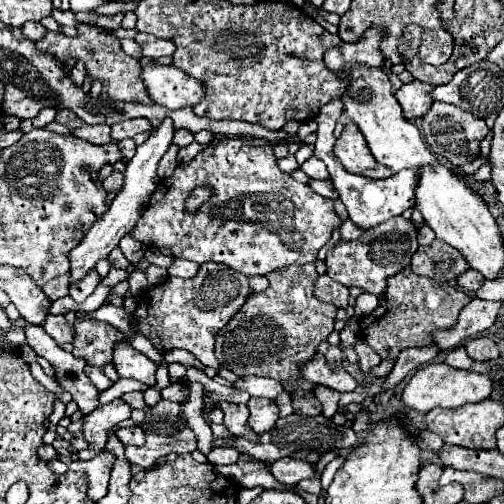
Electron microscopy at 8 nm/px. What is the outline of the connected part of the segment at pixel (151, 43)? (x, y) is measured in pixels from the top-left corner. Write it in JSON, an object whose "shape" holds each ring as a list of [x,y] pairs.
{"shape":[[[140,34],[134,38],[134,42],[138,42],[142,46],[142,56],[146,58],[160,58],[160,56],[172,56],[176,46],[170,40],[162,40],[150,34]]]}

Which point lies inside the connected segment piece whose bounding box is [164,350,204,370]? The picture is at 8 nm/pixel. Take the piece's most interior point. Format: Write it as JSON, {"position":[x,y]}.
{"position":[182,357]}

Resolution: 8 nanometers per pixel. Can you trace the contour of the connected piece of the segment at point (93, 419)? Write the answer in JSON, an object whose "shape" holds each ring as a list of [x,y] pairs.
{"shape":[[[112,400],[110,404],[104,404],[98,410],[94,410],[92,414],[88,414],[84,418],[84,426],[82,426],[82,434],[84,434],[84,440],[88,442],[88,448],[78,452],[80,460],[90,460],[100,450],[104,450],[106,432],[112,426],[116,426],[118,422],[128,420],[130,412],[132,410],[128,404],[124,404],[124,400]]]}

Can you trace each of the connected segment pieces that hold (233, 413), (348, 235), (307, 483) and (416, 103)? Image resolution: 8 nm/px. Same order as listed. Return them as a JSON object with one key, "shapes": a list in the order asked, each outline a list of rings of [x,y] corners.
{"shapes":[[[[222,402],[220,410],[224,412],[224,426],[234,436],[242,436],[246,440],[256,440],[258,438],[258,434],[254,434],[252,428],[248,426],[248,406],[246,404]]],[[[346,220],[346,222],[342,224],[342,228],[340,228],[340,234],[342,234],[342,238],[346,238],[346,240],[358,238],[358,236],[362,236],[364,232],[366,232],[366,230],[360,228],[360,226],[356,226],[352,220]]],[[[302,480],[300,484],[298,484],[298,488],[300,490],[304,490],[304,492],[310,492],[310,494],[314,494],[314,496],[326,496],[326,492],[322,490],[322,484],[320,484],[320,480]]],[[[410,82],[410,84],[404,84],[400,90],[396,90],[396,100],[398,104],[402,106],[402,112],[406,116],[406,120],[416,120],[416,118],[422,118],[430,106],[432,106],[432,92],[434,88],[430,84],[424,84],[424,82]]]]}

